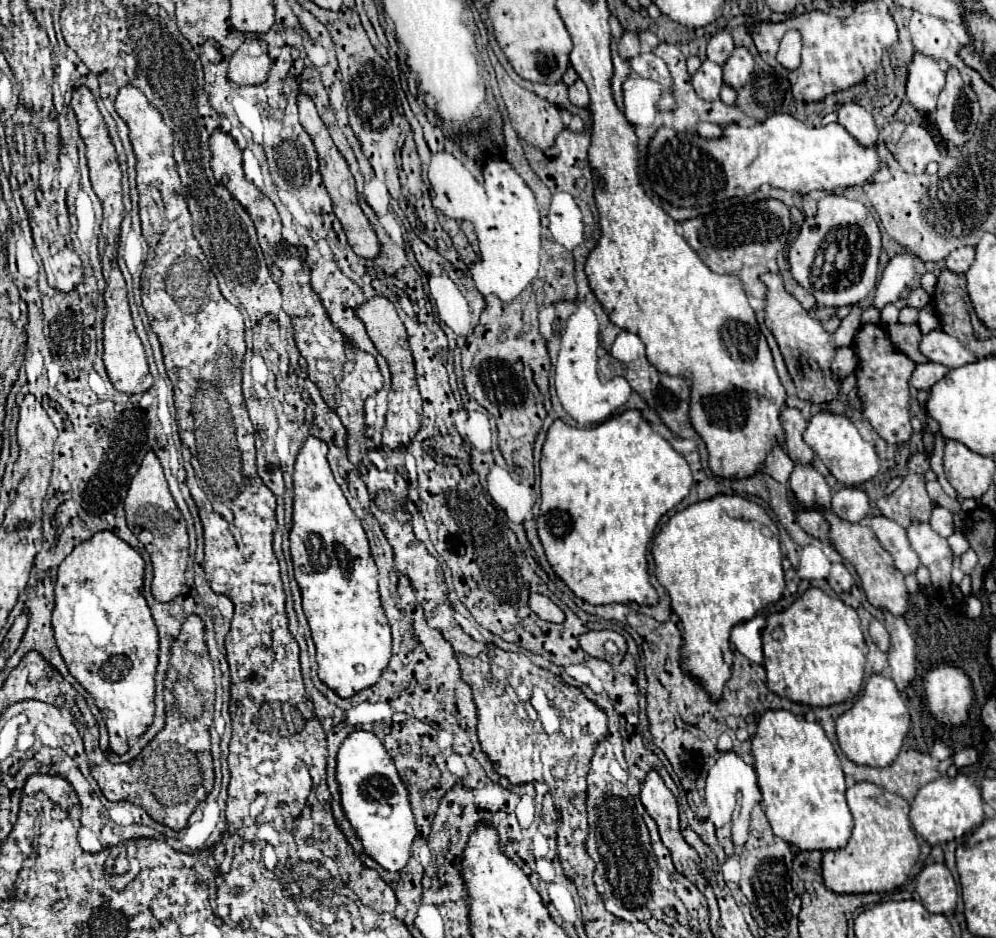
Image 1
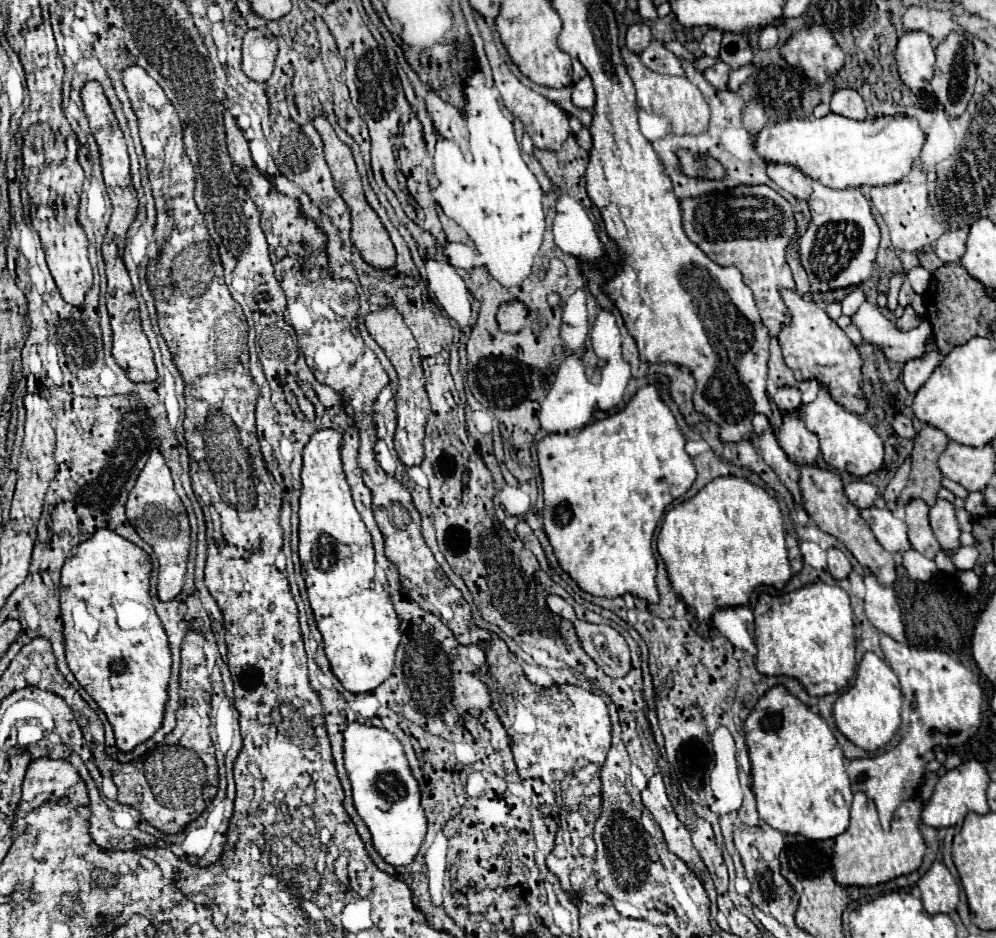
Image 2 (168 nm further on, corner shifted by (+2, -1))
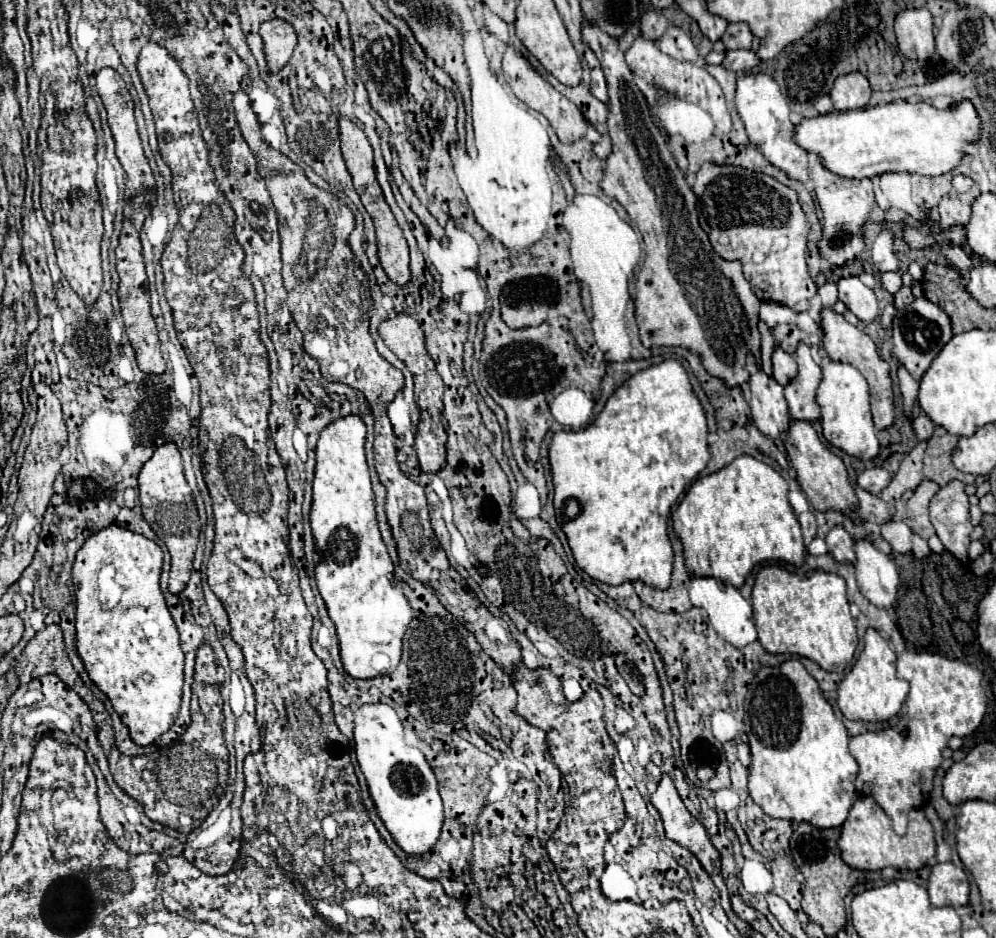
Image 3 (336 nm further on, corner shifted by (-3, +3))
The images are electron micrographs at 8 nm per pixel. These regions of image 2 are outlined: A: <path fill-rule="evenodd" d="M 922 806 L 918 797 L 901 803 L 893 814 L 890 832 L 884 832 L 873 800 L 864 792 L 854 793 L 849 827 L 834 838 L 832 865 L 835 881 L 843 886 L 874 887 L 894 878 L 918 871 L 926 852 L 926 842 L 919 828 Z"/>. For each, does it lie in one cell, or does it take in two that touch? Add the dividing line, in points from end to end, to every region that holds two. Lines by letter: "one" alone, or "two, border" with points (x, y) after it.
A: one

